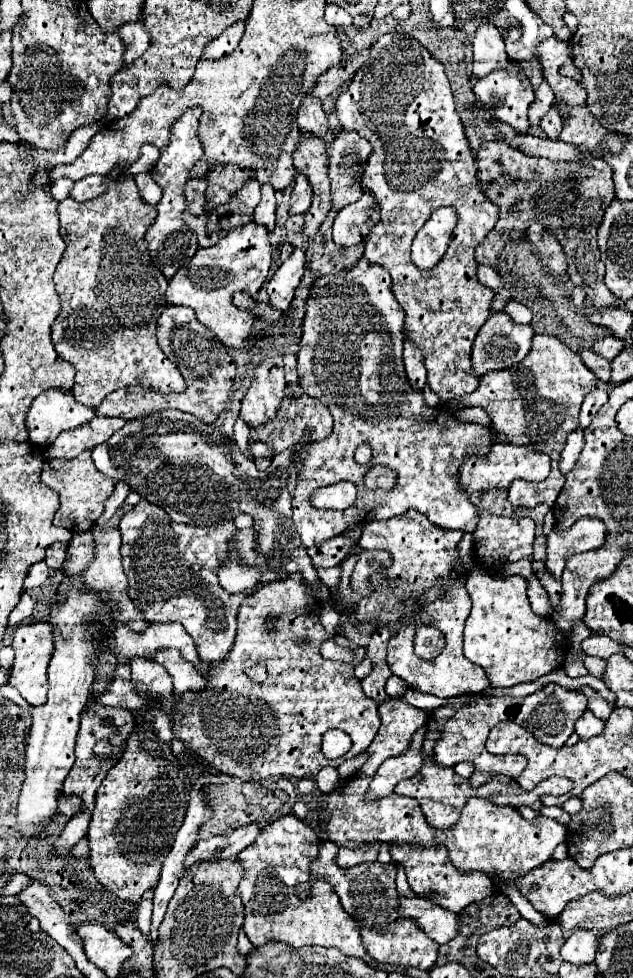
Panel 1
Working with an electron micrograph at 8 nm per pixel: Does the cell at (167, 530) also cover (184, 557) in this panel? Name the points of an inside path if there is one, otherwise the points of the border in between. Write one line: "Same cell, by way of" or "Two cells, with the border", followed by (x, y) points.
Same cell, by way of (178, 556)

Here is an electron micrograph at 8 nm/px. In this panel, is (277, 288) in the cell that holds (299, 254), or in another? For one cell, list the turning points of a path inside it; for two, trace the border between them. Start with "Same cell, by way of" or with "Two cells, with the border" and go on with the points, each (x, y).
Same cell, by way of (287, 272)

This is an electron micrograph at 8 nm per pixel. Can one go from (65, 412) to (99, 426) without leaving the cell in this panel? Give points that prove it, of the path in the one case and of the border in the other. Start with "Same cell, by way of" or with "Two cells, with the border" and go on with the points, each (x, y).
Two cells, with the border (46, 451), (56, 441), (56, 437), (60, 433), (81, 427), (90, 422), (90, 419), (93, 419), (96, 415)

